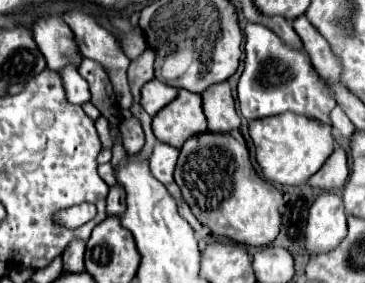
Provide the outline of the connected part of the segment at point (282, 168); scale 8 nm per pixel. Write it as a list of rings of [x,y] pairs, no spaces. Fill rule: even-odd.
[[[284,113],[278,117],[264,117],[262,121],[250,121],[250,137],[256,147],[256,161],[262,167],[262,173],[268,181],[282,183],[282,185],[302,185],[306,183],[332,155],[334,151],[334,137],[332,127],[322,125],[318,121],[310,121],[308,117],[298,117],[296,113]]]

